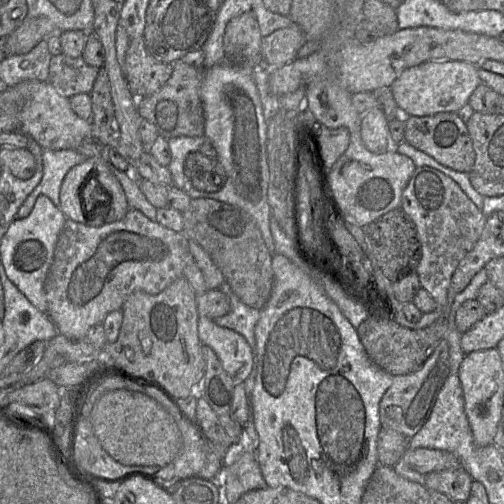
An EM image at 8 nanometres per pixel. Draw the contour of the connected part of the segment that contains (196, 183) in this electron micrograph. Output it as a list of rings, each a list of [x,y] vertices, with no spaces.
[[[200,151],[188,154],[184,163],[184,175],[188,186],[202,192],[218,192],[224,186],[227,175],[217,158],[209,158]]]

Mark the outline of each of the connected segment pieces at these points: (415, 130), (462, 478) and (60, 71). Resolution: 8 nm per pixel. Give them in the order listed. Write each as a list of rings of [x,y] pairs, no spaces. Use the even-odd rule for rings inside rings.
[[[439,112],[428,116],[405,116],[404,141],[428,154],[440,164],[458,171],[470,173],[475,163],[475,151],[467,125],[457,112]]]
[[[462,467],[432,472],[426,475],[424,486],[448,496],[453,502],[466,502],[473,478]]]
[[[63,53],[51,57],[48,81],[64,96],[90,93],[100,69],[87,64],[82,57]]]

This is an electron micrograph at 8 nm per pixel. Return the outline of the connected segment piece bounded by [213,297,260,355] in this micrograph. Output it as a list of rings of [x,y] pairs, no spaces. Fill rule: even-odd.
[[[229,297],[230,311],[215,318],[213,322],[240,334],[248,343],[252,354],[256,355],[255,327],[260,318],[260,310],[252,309],[237,298]]]

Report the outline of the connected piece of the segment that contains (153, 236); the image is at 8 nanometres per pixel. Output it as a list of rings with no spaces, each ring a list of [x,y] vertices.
[[[129,209],[123,219],[116,222],[104,223],[102,226],[89,226],[66,219],[56,242],[53,261],[49,268],[44,286],[47,300],[47,314],[55,324],[58,333],[69,339],[85,339],[88,330],[92,326],[102,324],[103,320],[110,312],[121,310],[125,300],[131,293],[142,291],[150,295],[156,295],[162,292],[175,280],[183,276],[183,270],[187,263],[187,245],[188,239],[186,239],[182,233],[174,232],[157,222],[151,221],[143,213],[134,209]]]

